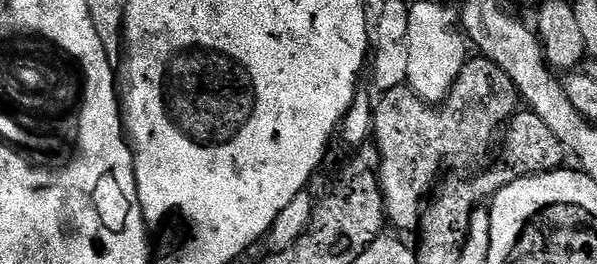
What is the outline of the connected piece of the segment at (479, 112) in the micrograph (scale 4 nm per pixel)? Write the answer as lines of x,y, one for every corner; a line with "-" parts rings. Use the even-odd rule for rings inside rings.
484,58
466,59
459,78
455,78
449,97
440,106
434,106
421,100
413,93
412,88
402,86
384,93
381,101
376,101
373,113
372,139
377,145
377,153
381,159
381,167
377,169
377,177
381,179
381,193
385,203
385,219
401,232
409,232
418,227
421,214
427,207
427,201
434,191
433,183
437,180
441,168
473,168
481,164
489,156
497,135
519,110
519,97
515,82
495,66
495,62

